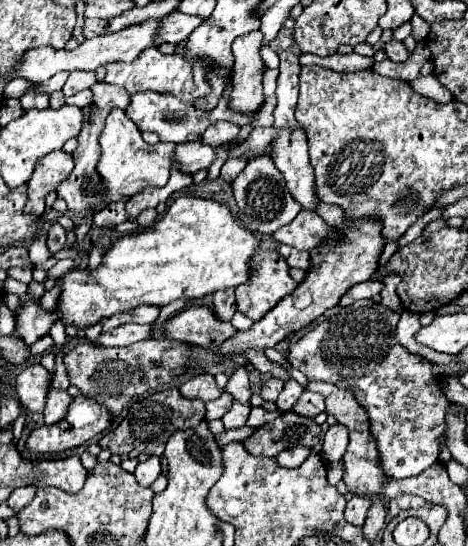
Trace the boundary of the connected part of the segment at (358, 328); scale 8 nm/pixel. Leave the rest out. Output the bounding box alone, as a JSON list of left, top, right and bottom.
[288,299,448,479]

